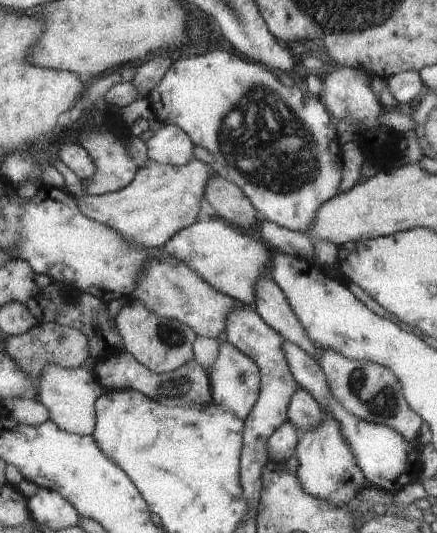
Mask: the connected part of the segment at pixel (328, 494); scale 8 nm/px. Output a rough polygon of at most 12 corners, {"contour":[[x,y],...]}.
{"contour":[[322,409],[299,436],[295,473],[303,491],[345,506],[366,477],[339,424]]}

